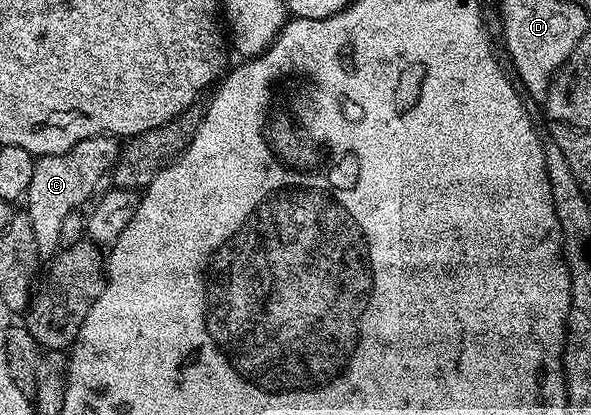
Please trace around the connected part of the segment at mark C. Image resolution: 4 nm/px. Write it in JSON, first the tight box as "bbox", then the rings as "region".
{"bbox":[25,134,121,259],"region":[[[98,134],[81,140],[64,154],[36,157],[33,180],[29,180],[25,195],[25,213],[33,224],[33,236],[37,240],[40,259],[50,259],[60,249],[61,224],[64,223],[65,216],[86,207],[92,201],[93,195],[100,189],[99,181],[110,175],[116,160],[119,159],[120,149],[121,142],[118,137]]]}

